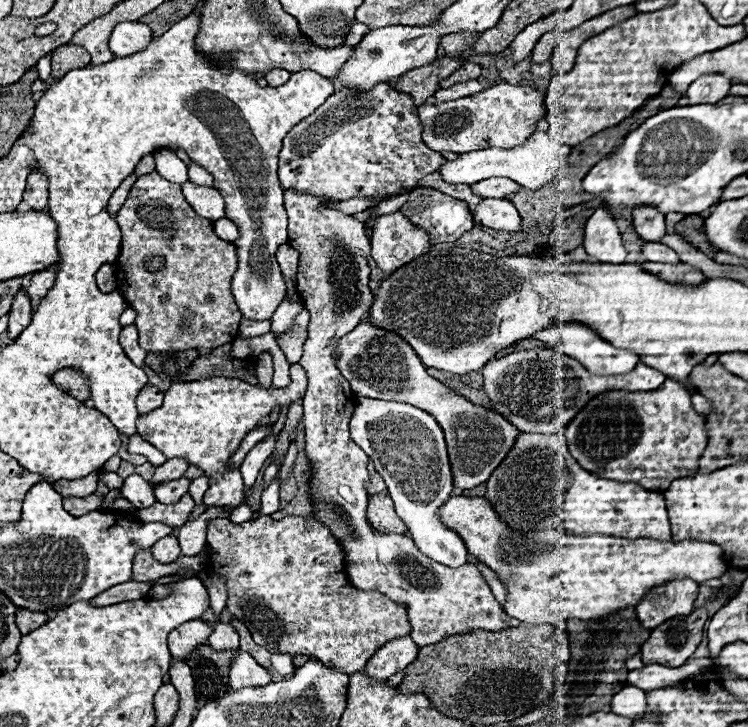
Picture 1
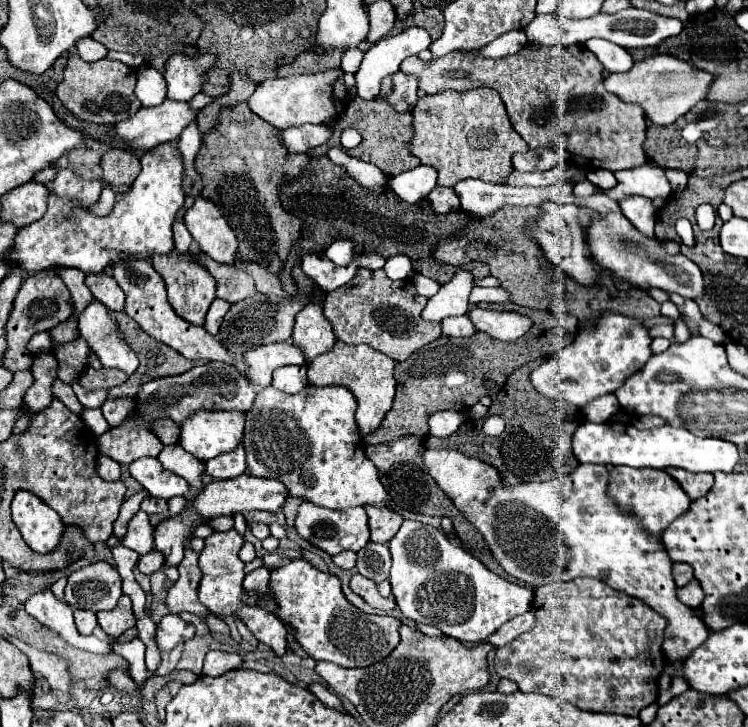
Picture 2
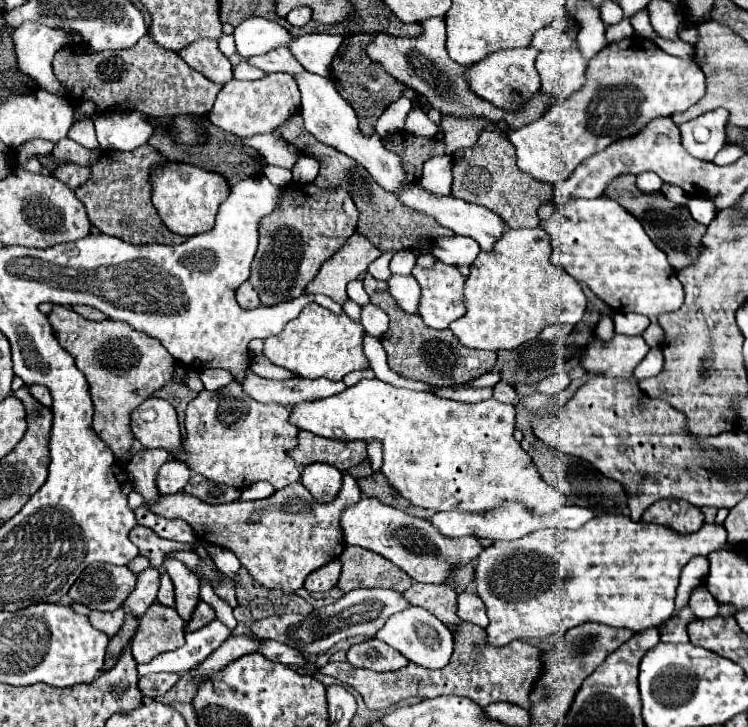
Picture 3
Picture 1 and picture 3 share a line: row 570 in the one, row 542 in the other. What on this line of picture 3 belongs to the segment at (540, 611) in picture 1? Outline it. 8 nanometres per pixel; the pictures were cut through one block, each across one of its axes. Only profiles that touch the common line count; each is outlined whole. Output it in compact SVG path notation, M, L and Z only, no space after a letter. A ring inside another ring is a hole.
M602 514L576 530L548 528L512 542L498 540L490 548L482 550L474 570L476 594L486 602L490 616L490 624L486 626L486 640L490 646L506 646L512 640L564 634L566 630L586 622L628 628L632 632L656 628L674 612L680 572L690 562L690 558L696 554L708 556L712 550L718 550L724 544L724 526L704 524L696 534L688 538L676 538L672 530L664 530L662 526L648 526L644 522L632 522L624 514Z

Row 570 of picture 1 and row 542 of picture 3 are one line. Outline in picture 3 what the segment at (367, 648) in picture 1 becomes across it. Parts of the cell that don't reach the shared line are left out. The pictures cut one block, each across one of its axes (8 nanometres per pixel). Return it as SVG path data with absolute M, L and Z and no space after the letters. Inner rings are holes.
M344 474L342 490L330 504L316 502L310 492L296 482L276 490L264 500L216 506L206 504L192 494L176 492L172 496L160 496L158 502L150 504L148 510L164 518L182 518L194 528L198 540L232 550L260 586L280 588L284 594L294 594L298 588L302 588L310 572L340 558L344 550L340 516L360 498L362 492L356 480L350 474Z

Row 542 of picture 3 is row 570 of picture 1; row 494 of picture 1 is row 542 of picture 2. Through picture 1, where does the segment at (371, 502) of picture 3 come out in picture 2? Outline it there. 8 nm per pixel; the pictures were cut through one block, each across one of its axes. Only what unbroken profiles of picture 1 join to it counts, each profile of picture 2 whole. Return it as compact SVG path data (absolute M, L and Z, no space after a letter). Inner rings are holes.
M302 502L298 516L296 516L296 530L298 534L308 540L310 544L318 546L320 550L332 554L340 554L344 550L358 552L362 550L370 540L368 530L368 516L364 508L348 508L348 510L328 510L322 506L316 506L312 502Z

